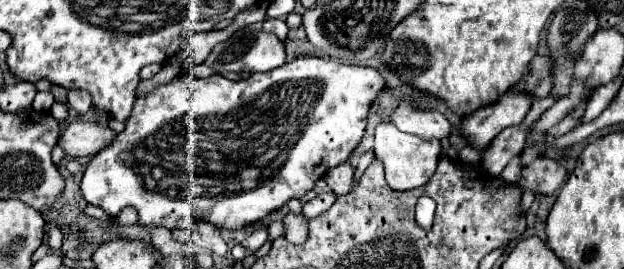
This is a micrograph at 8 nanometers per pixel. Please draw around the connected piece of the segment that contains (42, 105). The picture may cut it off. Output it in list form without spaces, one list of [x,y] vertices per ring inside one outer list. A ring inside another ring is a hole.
[[[37,92],[35,100],[33,100],[33,108],[37,112],[49,112],[49,108],[55,104],[55,98],[51,92]]]

